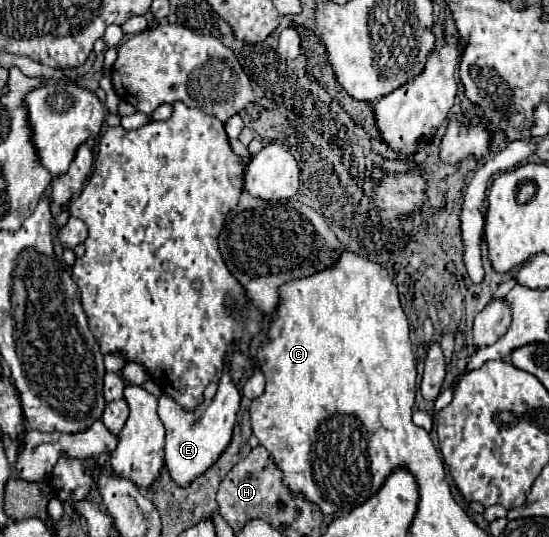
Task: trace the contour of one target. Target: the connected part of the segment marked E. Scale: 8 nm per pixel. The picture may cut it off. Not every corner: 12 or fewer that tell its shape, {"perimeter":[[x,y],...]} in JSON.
{"perimeter":[[225,371],[195,411],[159,397],[165,467],[179,487],[231,443],[239,389]]}

